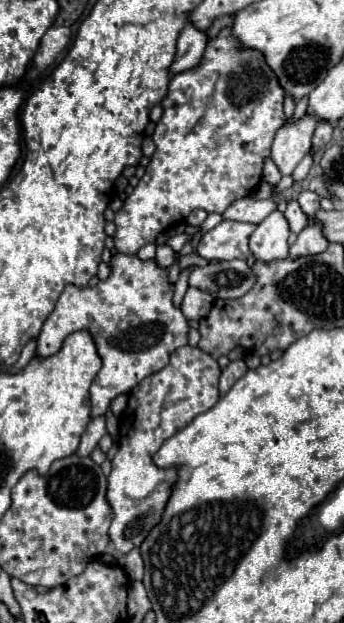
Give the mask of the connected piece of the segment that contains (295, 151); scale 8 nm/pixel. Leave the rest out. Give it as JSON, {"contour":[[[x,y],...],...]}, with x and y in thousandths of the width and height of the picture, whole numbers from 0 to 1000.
{"contour":[[[887,185],[881,191],[834,197],[805,210],[788,236],[788,255],[817,274],[817,281],[846,281],[869,258],[898,246],[916,201],[922,197],[904,197],[904,191],[892,191]]]}

